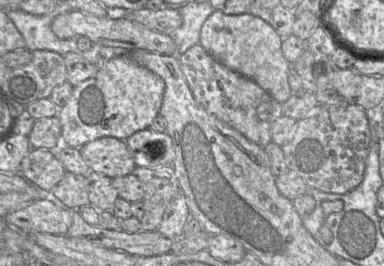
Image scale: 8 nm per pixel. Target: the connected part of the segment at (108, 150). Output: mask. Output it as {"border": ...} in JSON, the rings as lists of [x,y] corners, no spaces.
{"border":[[[102,137],[79,148],[92,171],[113,179],[132,174],[137,167],[126,142],[114,137]]]}

